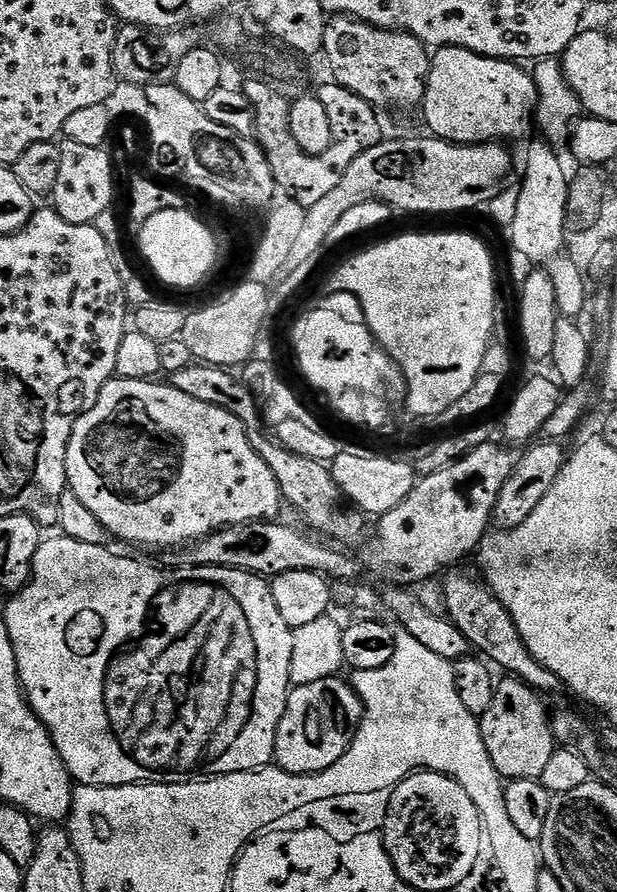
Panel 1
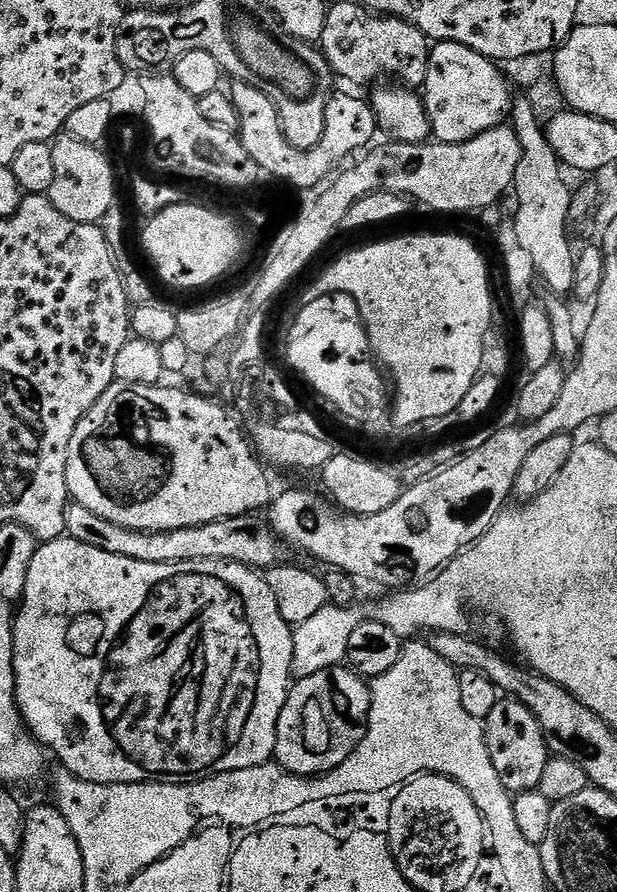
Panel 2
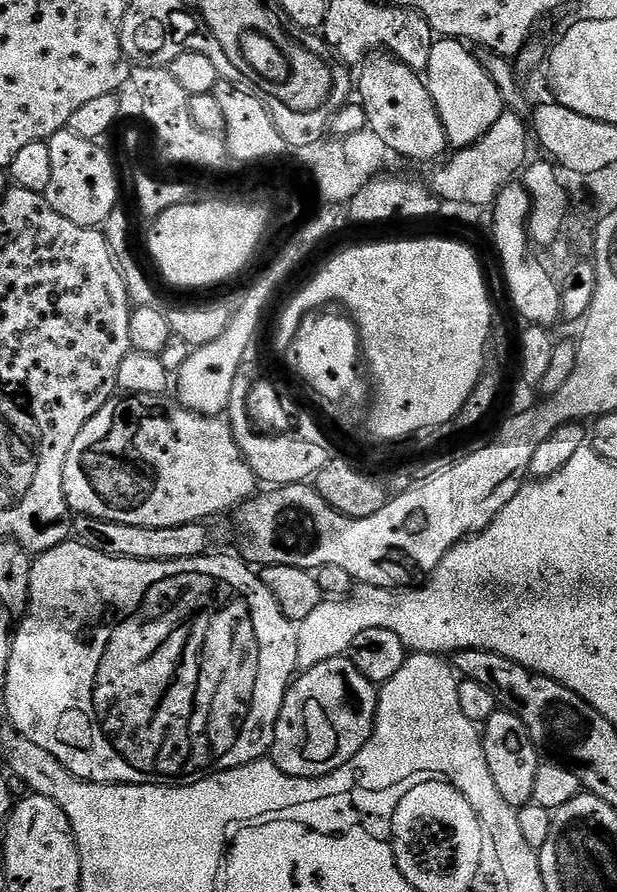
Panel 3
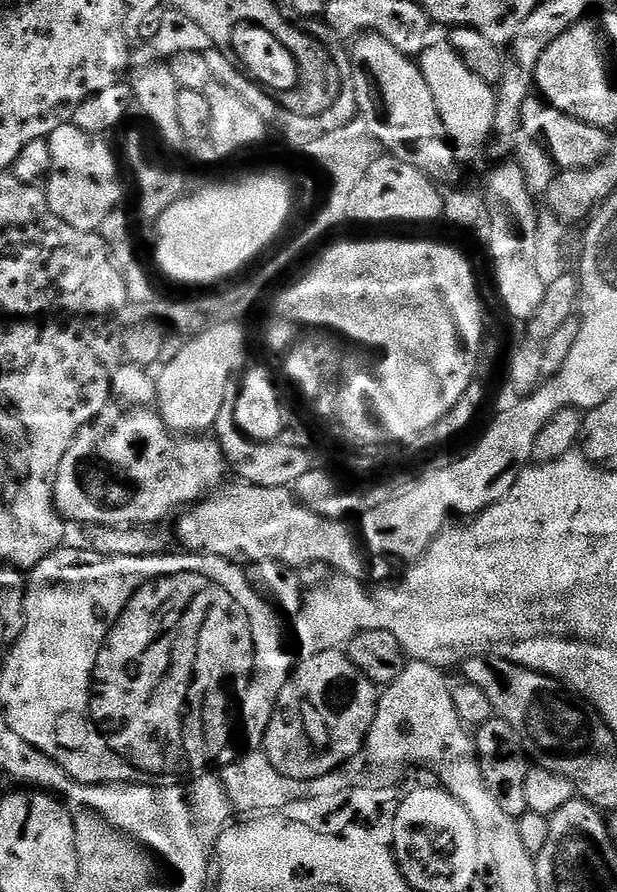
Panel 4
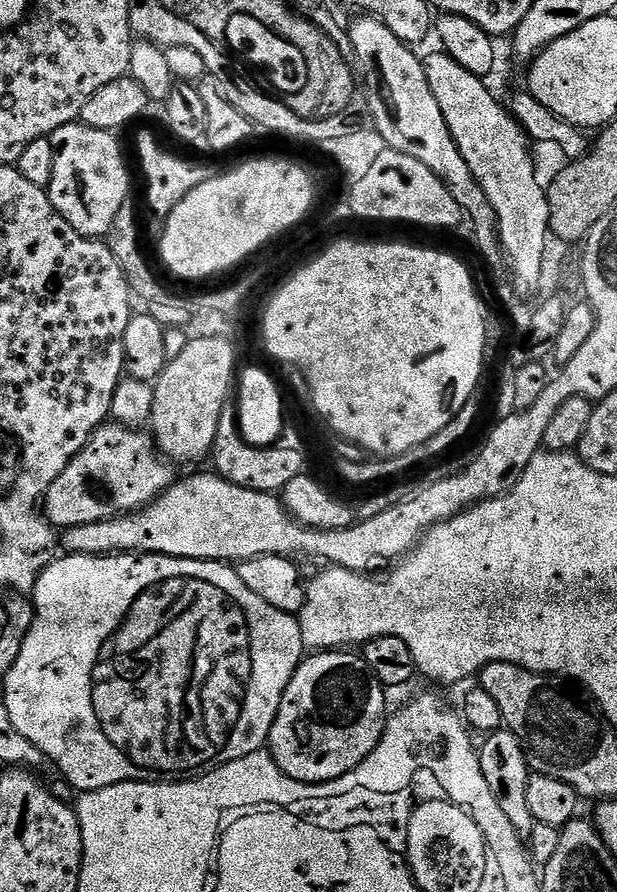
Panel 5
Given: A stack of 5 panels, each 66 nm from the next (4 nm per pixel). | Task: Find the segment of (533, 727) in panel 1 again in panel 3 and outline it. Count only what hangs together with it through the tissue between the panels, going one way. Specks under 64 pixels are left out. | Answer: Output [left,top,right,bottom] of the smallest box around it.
[482,710,542,809]

